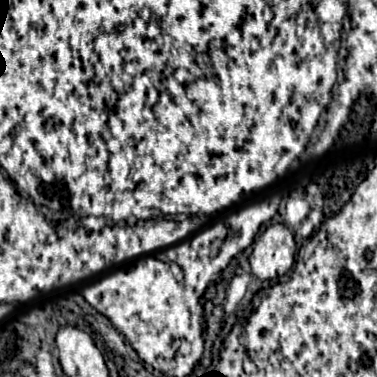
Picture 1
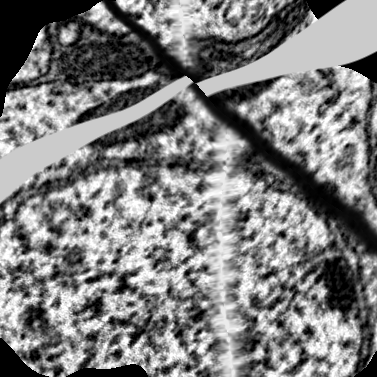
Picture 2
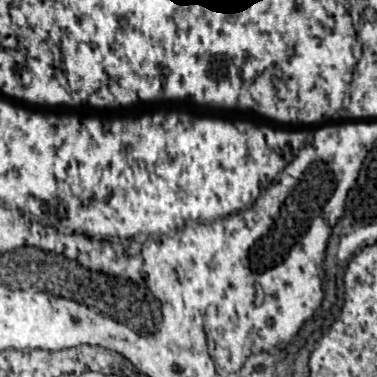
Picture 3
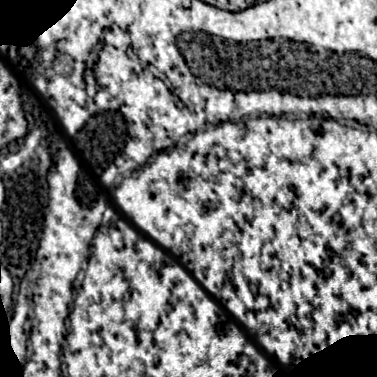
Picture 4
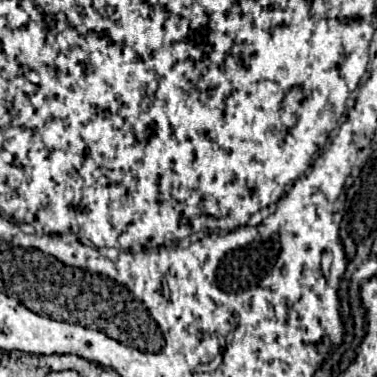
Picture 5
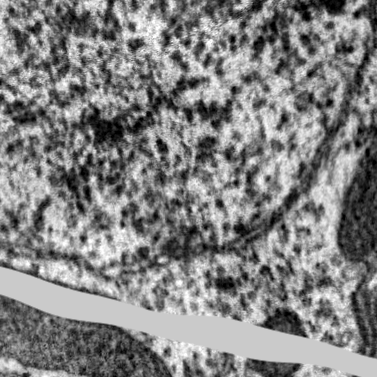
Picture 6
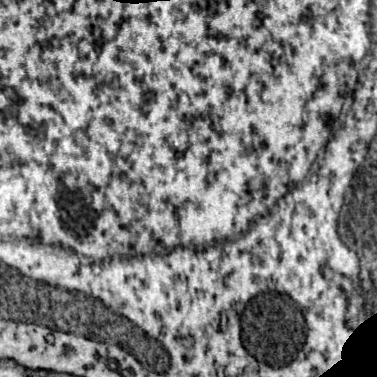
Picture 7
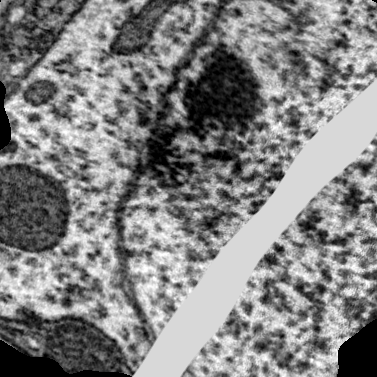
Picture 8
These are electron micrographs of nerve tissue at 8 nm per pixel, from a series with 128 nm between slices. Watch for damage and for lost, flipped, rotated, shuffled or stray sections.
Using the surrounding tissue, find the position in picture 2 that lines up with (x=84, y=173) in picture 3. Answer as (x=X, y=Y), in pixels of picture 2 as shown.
(x=301, y=290)

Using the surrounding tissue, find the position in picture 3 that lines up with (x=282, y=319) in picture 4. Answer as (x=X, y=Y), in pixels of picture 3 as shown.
(x=120, y=84)

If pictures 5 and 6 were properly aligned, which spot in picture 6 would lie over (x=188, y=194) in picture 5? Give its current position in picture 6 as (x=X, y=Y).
(x=183, y=203)

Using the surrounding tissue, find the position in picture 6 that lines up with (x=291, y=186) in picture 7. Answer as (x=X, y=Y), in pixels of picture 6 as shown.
(x=301, y=188)

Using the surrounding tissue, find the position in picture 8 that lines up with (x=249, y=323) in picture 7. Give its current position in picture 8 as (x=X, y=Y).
(x=40, y=186)

